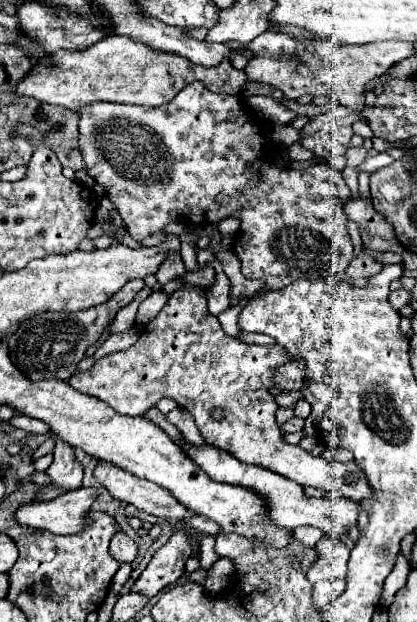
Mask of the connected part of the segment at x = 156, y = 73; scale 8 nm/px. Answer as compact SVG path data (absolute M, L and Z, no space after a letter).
M122 35L106 37L84 51L52 53L50 59L50 67L34 65L34 69L18 83L16 93L24 97L36 97L38 101L50 105L62 105L72 111L78 111L80 107L90 105L94 101L158 107L172 101L176 93L192 81L202 81L206 89L214 93L238 95L246 83L246 73L234 69L228 59L216 67L202 67L194 65L186 57L150 49L148 45L130 41L130 37Z

